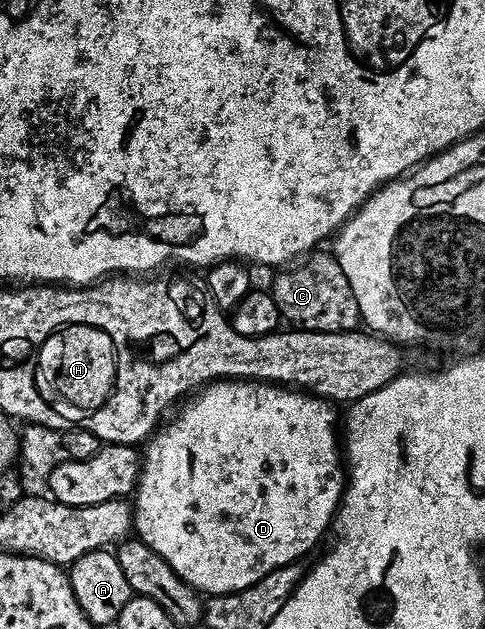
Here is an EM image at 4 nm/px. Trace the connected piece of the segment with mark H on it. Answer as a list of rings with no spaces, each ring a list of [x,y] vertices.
[[[74,324],[63,326],[51,334],[47,347],[37,352],[36,391],[41,402],[60,419],[76,425],[85,422],[87,417],[105,402],[116,383],[116,348],[110,335],[93,325]]]

